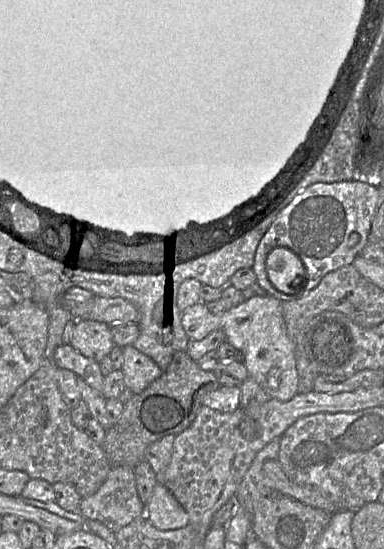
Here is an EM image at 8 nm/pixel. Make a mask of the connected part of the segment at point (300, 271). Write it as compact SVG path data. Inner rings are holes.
M274 248L266 260L268 279L275 289L286 295L305 294L306 268L300 257L289 248Z

